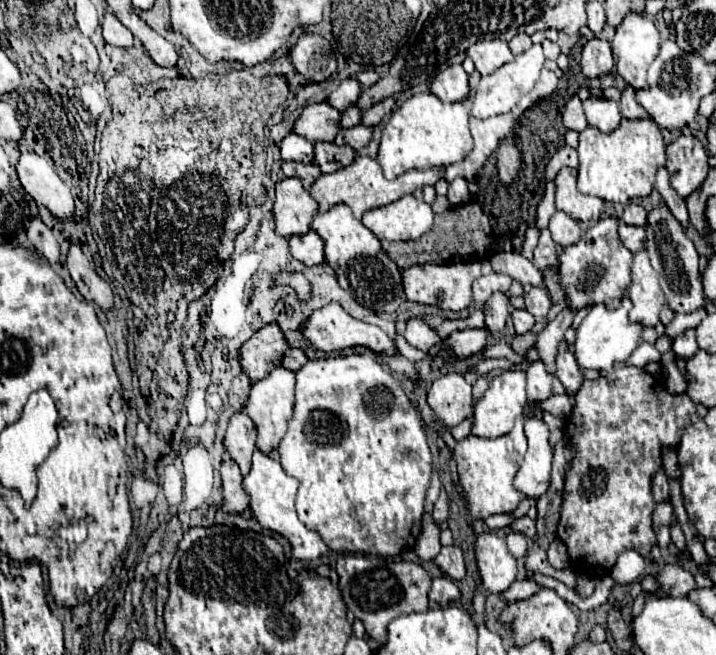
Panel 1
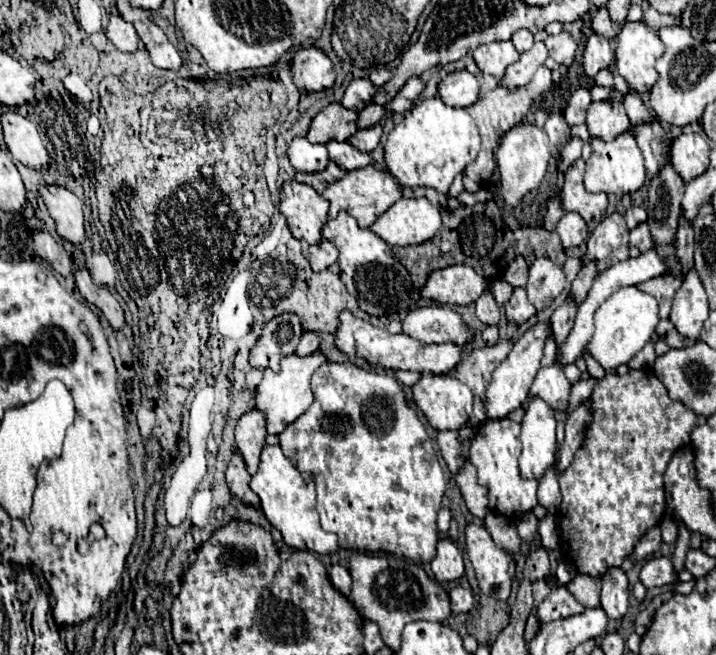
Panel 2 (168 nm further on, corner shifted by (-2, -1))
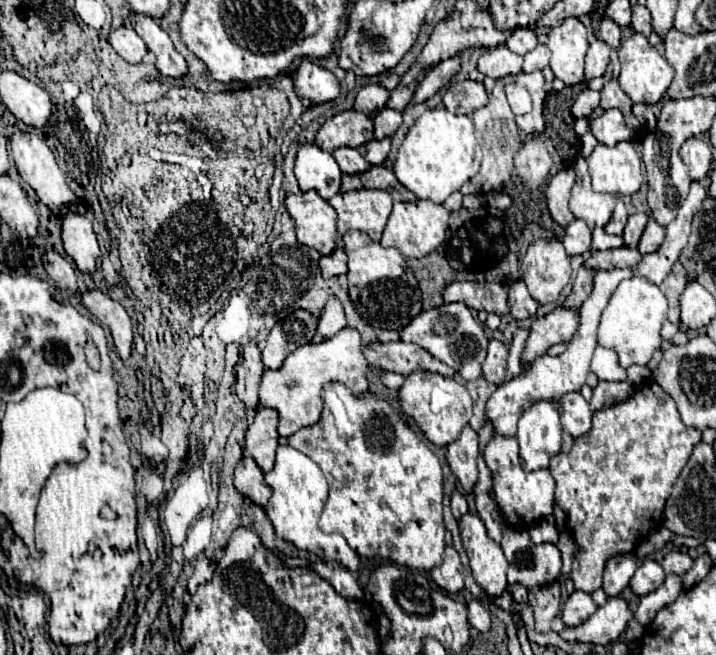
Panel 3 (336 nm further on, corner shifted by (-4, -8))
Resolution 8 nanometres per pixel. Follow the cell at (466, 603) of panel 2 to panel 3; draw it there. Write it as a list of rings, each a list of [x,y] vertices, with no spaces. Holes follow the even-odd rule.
[[[472,600],[468,604],[468,618],[470,618],[470,624],[476,630],[480,630],[480,632],[488,632],[490,630],[490,624],[492,624],[490,612],[478,600]]]

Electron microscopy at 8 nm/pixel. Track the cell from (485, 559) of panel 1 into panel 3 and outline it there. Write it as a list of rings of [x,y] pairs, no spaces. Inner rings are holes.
[[[464,514],[458,520],[458,526],[474,580],[484,588],[486,594],[500,596],[508,588],[508,562],[504,558],[502,548],[492,538],[488,538],[486,528],[476,514]]]

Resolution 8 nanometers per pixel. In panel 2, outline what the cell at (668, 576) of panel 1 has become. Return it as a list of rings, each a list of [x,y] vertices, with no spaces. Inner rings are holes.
[[[654,557],[650,559],[642,571],[640,571],[640,581],[644,583],[646,589],[662,587],[662,585],[672,585],[678,581],[678,571],[672,565],[672,559],[668,557]]]

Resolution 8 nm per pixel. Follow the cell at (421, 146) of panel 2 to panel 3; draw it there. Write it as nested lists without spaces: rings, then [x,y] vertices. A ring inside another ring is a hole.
[[[446,108],[426,110],[406,134],[394,164],[396,178],[416,194],[416,198],[442,204],[452,192],[460,190],[480,166],[482,150],[474,134],[474,124],[468,116],[450,114]]]

